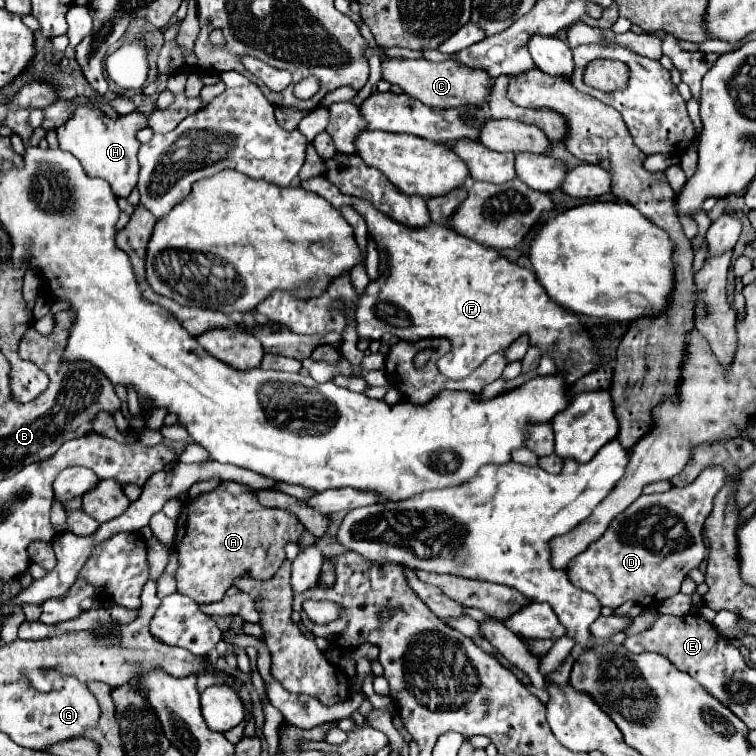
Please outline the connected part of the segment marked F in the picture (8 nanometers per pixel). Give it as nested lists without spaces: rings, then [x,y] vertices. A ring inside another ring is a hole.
[[[315,177],[301,185],[307,191],[325,197],[337,209],[353,203],[353,207],[365,217],[379,251],[387,253],[389,275],[369,283],[361,297],[357,297],[349,275],[335,279],[331,289],[311,301],[299,301],[291,293],[275,291],[257,307],[257,311],[269,321],[279,321],[299,335],[343,333],[347,323],[345,311],[335,311],[331,307],[335,299],[343,299],[347,309],[355,307],[357,333],[361,337],[381,339],[383,333],[395,333],[401,341],[409,343],[427,337],[447,337],[451,341],[451,350],[437,361],[437,367],[449,379],[465,379],[489,355],[505,351],[523,335],[527,335],[529,343],[537,345],[543,355],[547,353],[553,357],[557,373],[567,385],[601,367],[601,351],[585,331],[585,325],[575,313],[561,309],[549,299],[531,269],[519,267],[497,249],[485,247],[437,223],[421,229],[403,227],[375,211],[369,203],[359,203],[359,199],[343,195],[325,177]]]

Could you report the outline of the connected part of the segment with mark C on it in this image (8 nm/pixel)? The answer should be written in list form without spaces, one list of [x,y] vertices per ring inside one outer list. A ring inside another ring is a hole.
[[[385,59],[381,63],[381,79],[391,85],[399,85],[403,93],[423,101],[429,107],[459,107],[459,105],[483,105],[491,91],[491,77],[483,71],[467,69],[455,61],[431,63],[427,59]]]

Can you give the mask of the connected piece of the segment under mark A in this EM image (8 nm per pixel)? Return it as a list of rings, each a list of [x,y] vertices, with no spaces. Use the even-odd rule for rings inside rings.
[[[221,481],[217,489],[183,503],[173,541],[179,561],[175,571],[177,593],[205,605],[223,599],[235,579],[243,575],[267,581],[285,561],[285,543],[299,541],[303,531],[305,527],[289,511],[263,507],[251,487],[235,481]]]

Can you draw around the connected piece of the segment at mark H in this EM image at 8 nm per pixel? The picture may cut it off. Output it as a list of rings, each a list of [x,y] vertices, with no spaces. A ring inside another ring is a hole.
[[[79,107],[75,111],[75,117],[57,129],[59,149],[63,147],[63,151],[73,153],[81,161],[89,177],[105,179],[111,185],[115,197],[129,197],[129,193],[137,183],[137,173],[139,173],[139,163],[137,163],[139,141],[135,135],[145,125],[147,125],[147,115],[141,115],[137,111],[113,121],[91,107]]]

